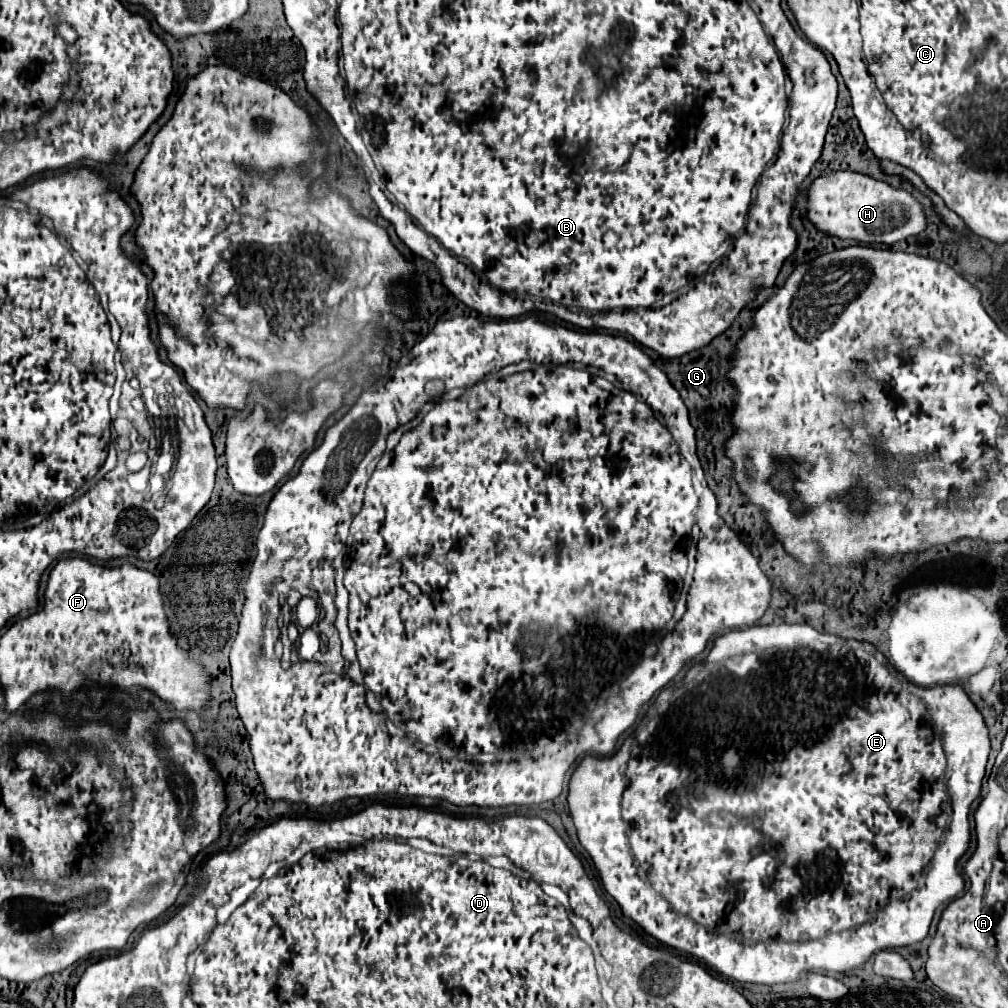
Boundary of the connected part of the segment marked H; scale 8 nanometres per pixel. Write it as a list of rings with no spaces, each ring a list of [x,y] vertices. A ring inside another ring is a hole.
[[[833,172],[817,178],[809,188],[807,216],[825,234],[861,244],[895,244],[921,234],[927,226],[925,206],[911,192],[859,172]]]

